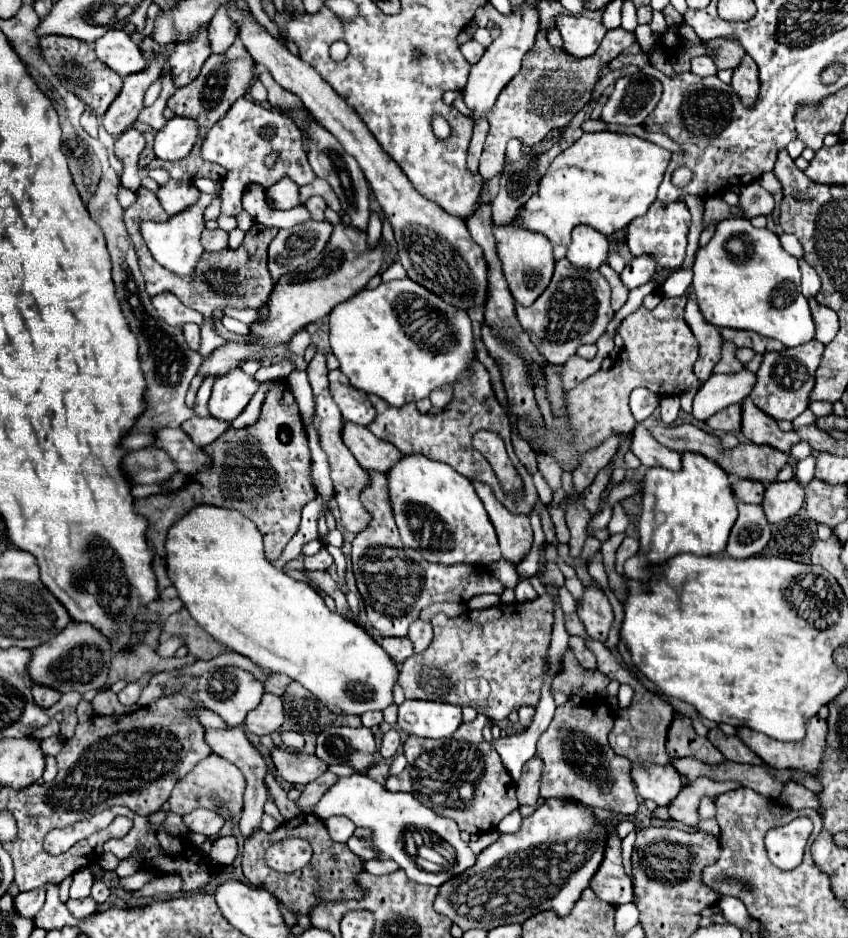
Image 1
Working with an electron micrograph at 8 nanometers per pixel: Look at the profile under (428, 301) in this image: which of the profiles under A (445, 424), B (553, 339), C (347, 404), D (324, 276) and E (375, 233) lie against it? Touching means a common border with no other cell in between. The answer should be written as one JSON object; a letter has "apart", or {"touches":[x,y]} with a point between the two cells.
{"A":{"touches":[389,403]},"B":"apart","C":{"touches":[351,383]},"D":{"touches":[345,301]},"E":"apart"}

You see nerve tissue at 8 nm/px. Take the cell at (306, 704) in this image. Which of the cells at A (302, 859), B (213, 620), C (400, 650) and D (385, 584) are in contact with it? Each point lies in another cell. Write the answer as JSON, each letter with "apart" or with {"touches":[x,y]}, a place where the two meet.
{"A":"apart","B":{"touches":[322,701]},"C":"apart","D":"apart"}

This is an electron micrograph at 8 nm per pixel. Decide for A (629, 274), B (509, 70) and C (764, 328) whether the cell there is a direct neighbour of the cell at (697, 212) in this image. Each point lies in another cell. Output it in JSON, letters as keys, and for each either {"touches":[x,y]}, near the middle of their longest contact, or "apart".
{"A":"apart","B":"apart","C":{"touches":[695,256]}}

